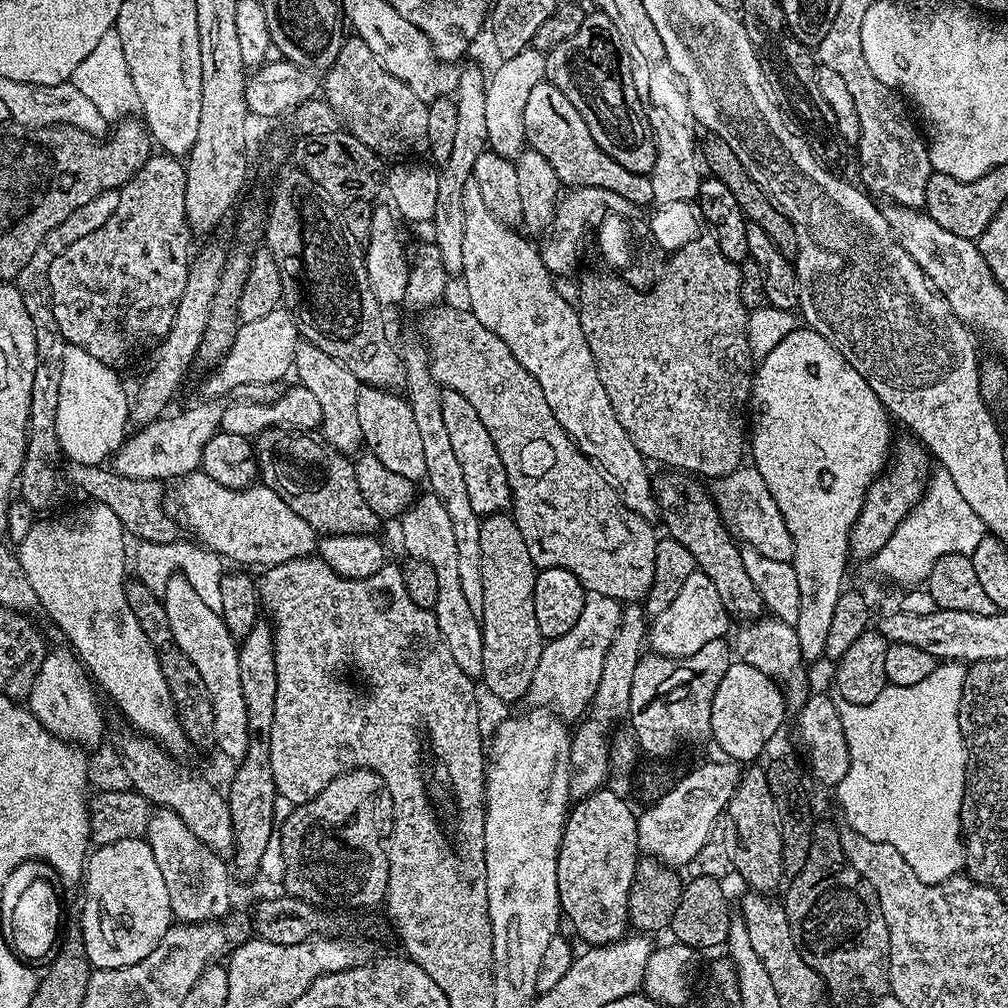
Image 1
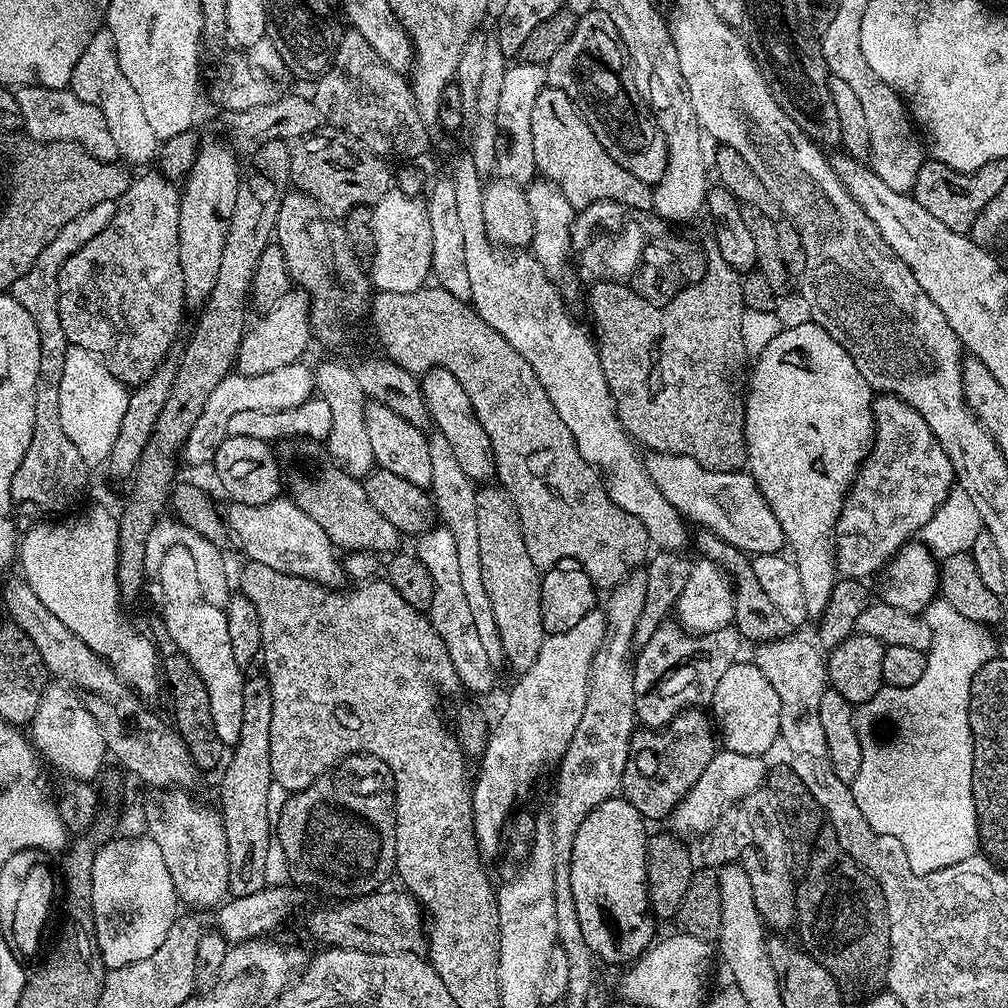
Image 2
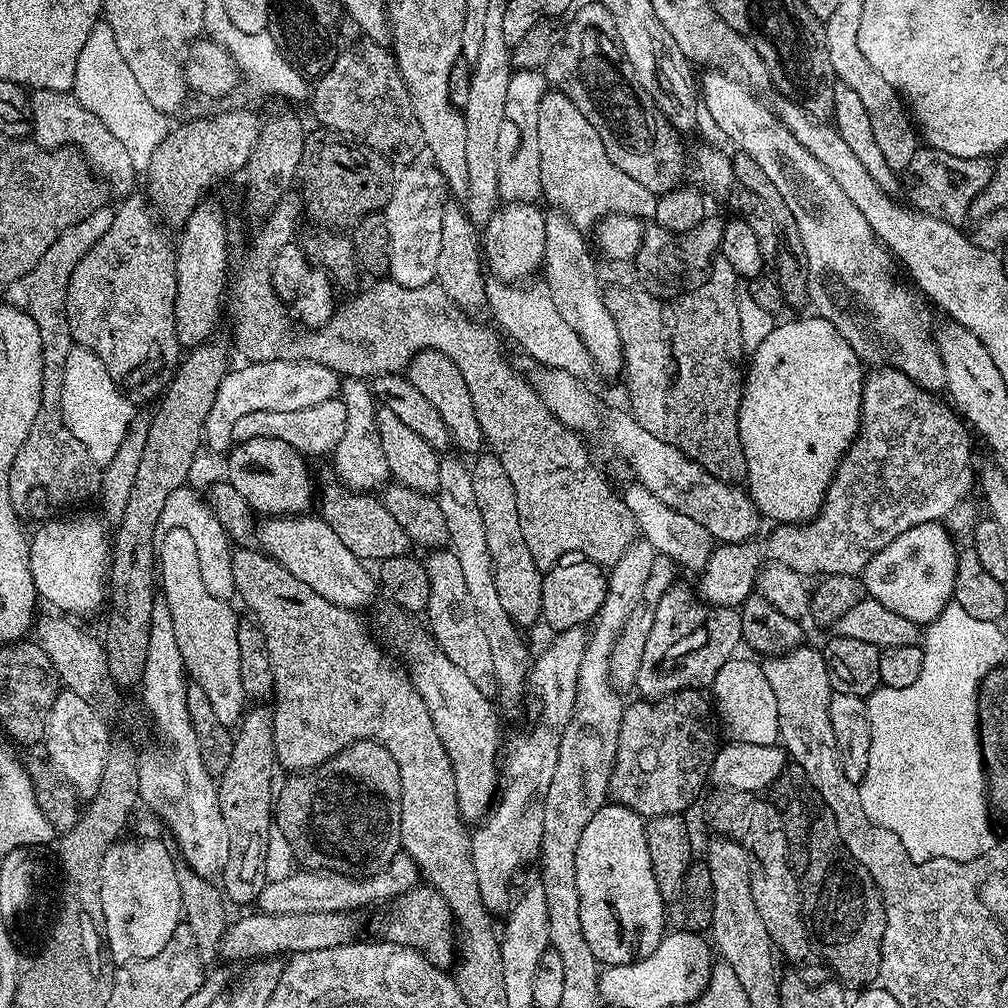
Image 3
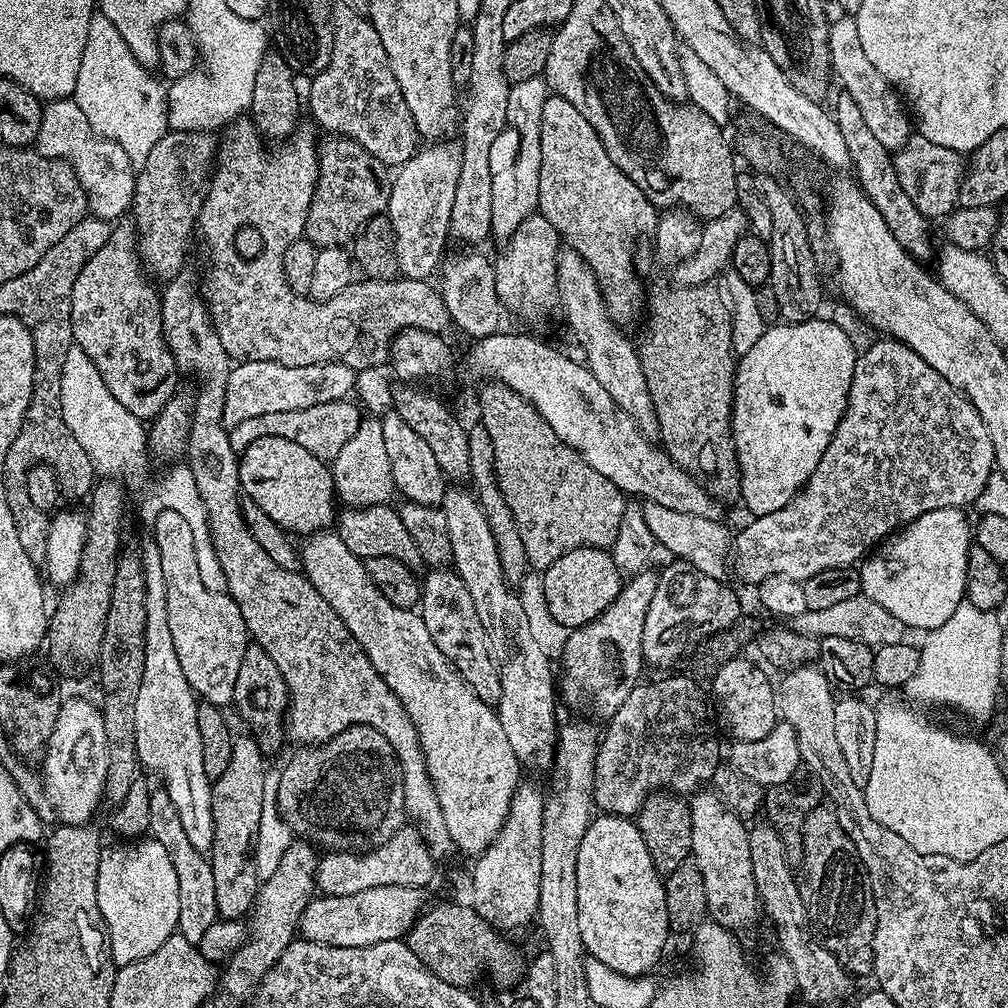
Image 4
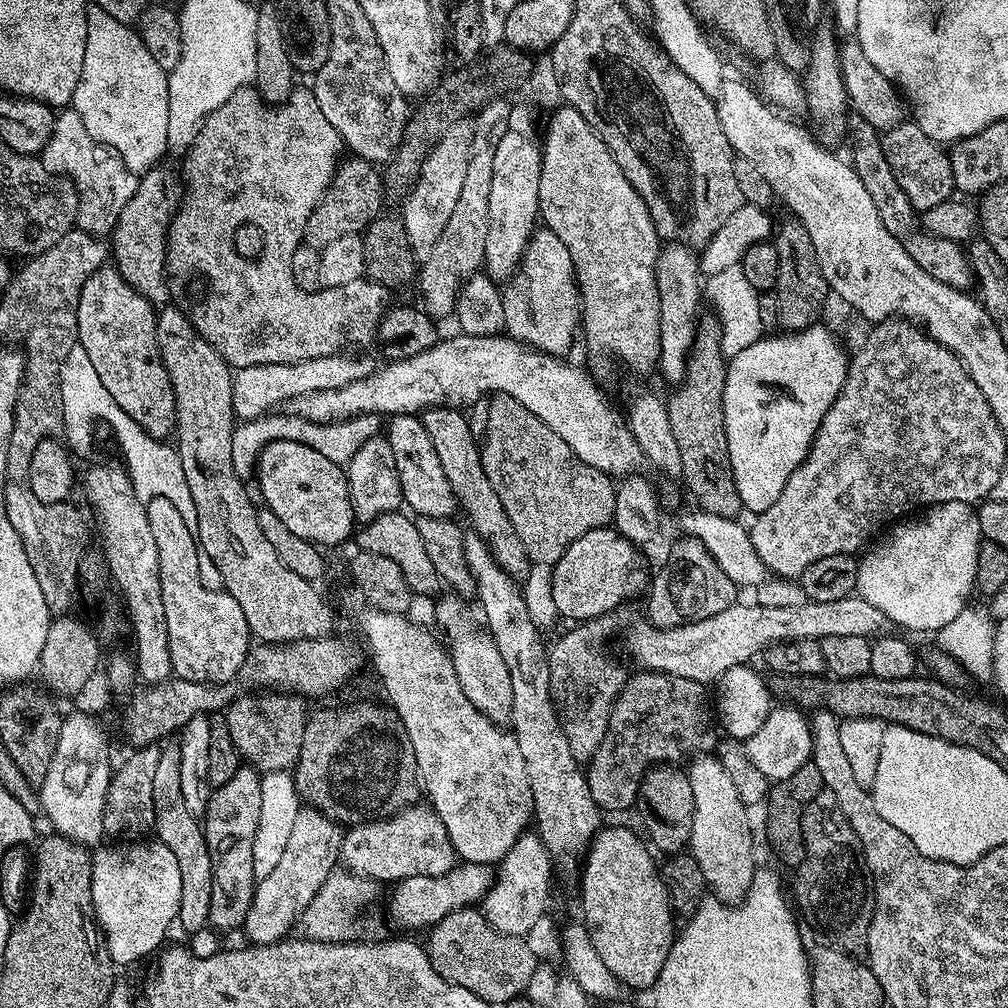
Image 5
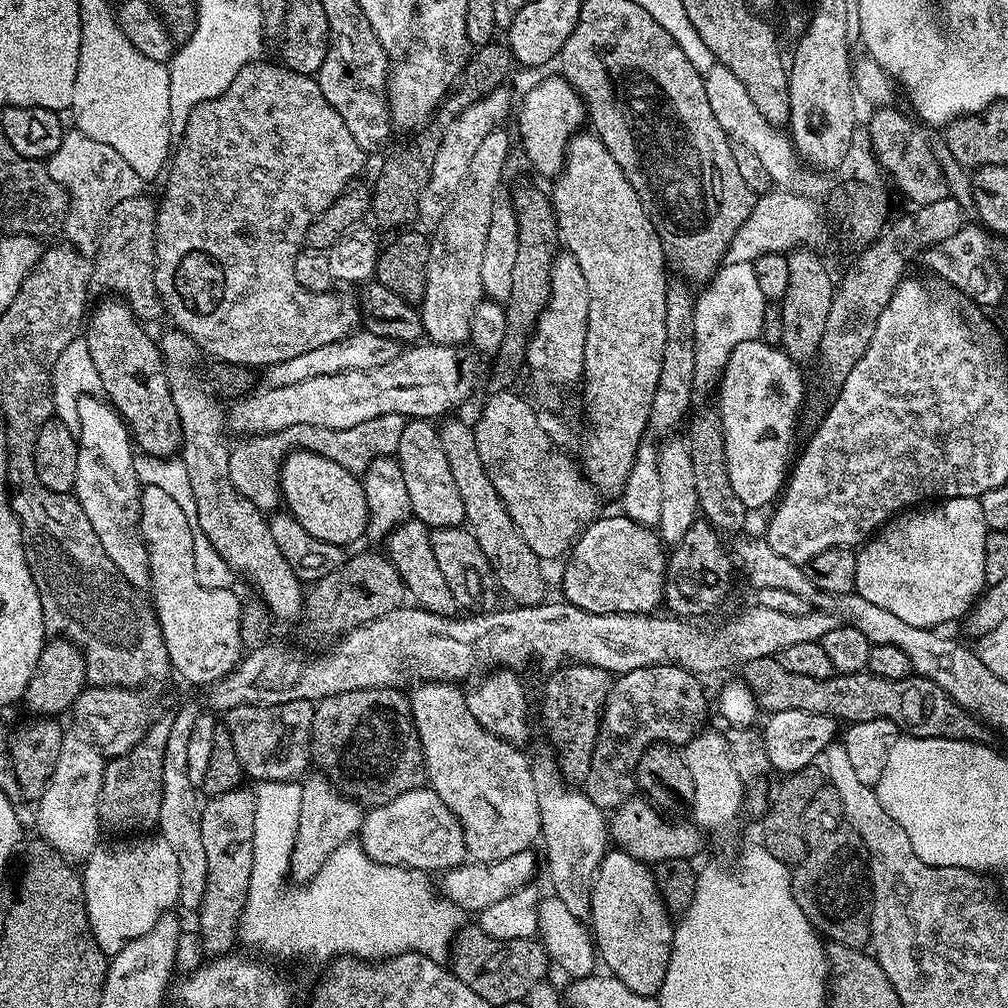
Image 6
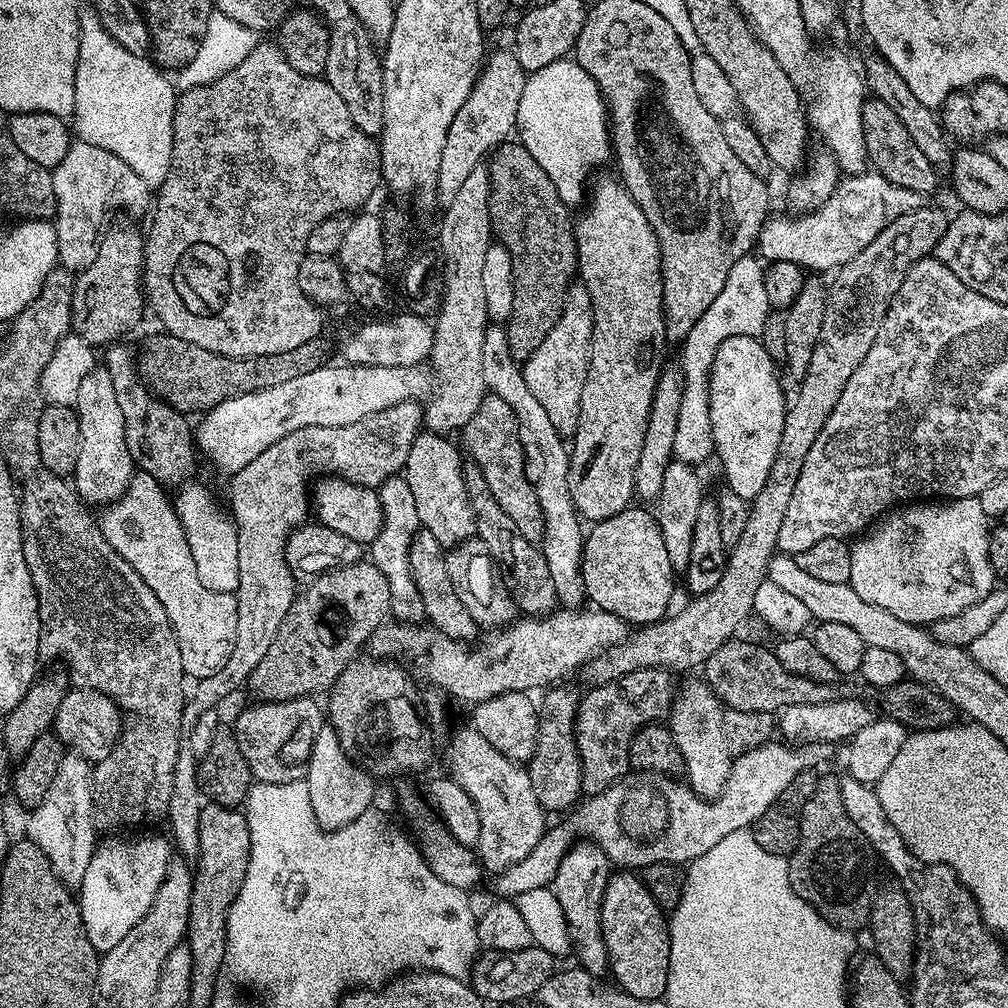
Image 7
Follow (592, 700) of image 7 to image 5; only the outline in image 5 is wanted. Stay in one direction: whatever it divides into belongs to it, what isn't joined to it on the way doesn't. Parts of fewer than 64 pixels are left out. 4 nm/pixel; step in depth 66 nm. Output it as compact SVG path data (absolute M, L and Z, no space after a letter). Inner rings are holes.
M665 672L637 673L629 675L624 683L612 707L606 734L586 765L590 794L605 813L624 812L637 803L640 784L650 766L687 761L711 753L718 744L714 708L705 685Z

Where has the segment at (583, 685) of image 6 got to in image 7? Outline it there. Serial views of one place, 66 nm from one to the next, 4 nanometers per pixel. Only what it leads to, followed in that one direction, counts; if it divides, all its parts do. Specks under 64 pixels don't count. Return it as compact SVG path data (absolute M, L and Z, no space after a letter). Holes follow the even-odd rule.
M560 686L549 687L543 693L544 701L539 701L540 725L536 735L536 753L526 764L534 798L538 798L540 807L548 814L564 812L568 807L571 809L582 796L582 766L576 745L576 711L581 693L572 688L556 687Z

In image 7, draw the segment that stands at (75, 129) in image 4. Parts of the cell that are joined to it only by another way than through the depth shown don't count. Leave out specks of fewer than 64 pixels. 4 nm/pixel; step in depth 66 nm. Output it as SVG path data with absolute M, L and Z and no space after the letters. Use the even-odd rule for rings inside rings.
M77 139L66 150L66 158L58 162L56 168L51 169L52 181L54 182L54 194L56 195L56 225L57 232L62 233L63 237L82 236L89 239L95 230L98 230L103 218L108 212L116 210L119 214L126 211L140 212L144 207L147 209L150 204L150 186L118 154L110 154L110 150L102 150L102 146L94 146L90 142Z

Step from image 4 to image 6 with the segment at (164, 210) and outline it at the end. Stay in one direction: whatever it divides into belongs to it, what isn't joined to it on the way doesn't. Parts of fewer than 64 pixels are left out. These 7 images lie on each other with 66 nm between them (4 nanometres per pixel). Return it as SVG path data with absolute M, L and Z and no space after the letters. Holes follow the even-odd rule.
M146 194L134 198L123 199L114 206L114 218L110 230L103 238L96 256L93 258L91 289L113 294L124 299L137 320L151 324L163 319L163 304L157 294L154 282L154 266L156 265L156 209L157 203L146 197Z

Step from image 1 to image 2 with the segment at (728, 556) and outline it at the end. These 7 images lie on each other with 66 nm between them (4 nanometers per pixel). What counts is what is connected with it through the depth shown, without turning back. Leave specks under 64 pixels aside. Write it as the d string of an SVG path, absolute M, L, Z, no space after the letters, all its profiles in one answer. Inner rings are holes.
M707 530L697 531L694 536L694 548L700 551L699 555L705 560L712 560L720 565L728 573L732 587L734 589L732 597L734 598L734 614L732 620L737 632L745 641L752 640L753 645L765 644L771 640L780 640L789 635L790 626L786 622L786 617L777 610L774 602L762 591L762 585L758 583L758 578L754 578L752 561L749 553L738 550L730 546L725 540L720 540L714 533Z

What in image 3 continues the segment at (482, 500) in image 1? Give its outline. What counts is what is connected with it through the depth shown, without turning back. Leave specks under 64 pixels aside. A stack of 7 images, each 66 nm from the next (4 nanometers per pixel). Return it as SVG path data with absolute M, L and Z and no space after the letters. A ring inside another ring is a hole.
M425 348L417 356L412 357L406 375L408 381L434 405L434 410L438 410L442 422L446 422L446 428L450 430L452 444L460 447L461 453L476 454L485 447L484 431L482 426L478 426L478 414L470 398L470 386L466 386L462 370L458 370L458 366L451 358L433 348Z

